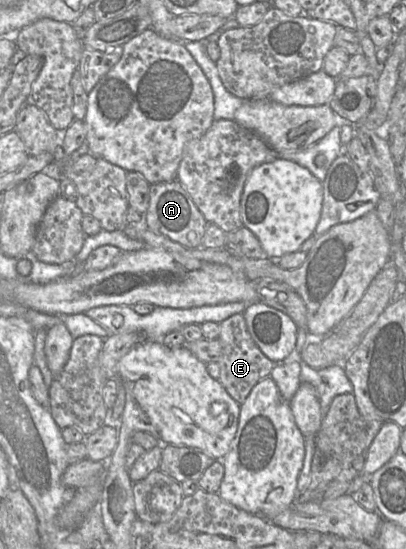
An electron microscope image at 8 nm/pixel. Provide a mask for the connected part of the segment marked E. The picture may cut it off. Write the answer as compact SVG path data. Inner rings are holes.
M243 313L234 314L220 323L218 340L222 345L222 354L217 361L220 367L218 380L228 394L241 405L252 388L270 375L275 363L267 358L253 341Z

